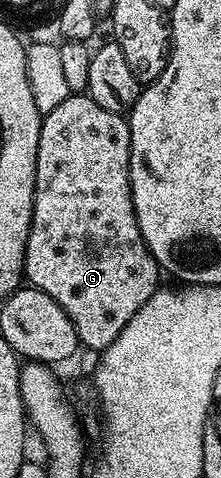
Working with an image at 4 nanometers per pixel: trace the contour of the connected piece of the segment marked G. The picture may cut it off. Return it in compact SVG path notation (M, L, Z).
M71 94L55 110L44 113L39 130L39 150L35 162L35 198L29 237L25 247L24 279L43 294L51 294L71 318L82 345L94 350L111 346L115 338L135 318L139 306L159 287L159 269L135 218L131 198L131 130L120 112L103 110L87 94Z

